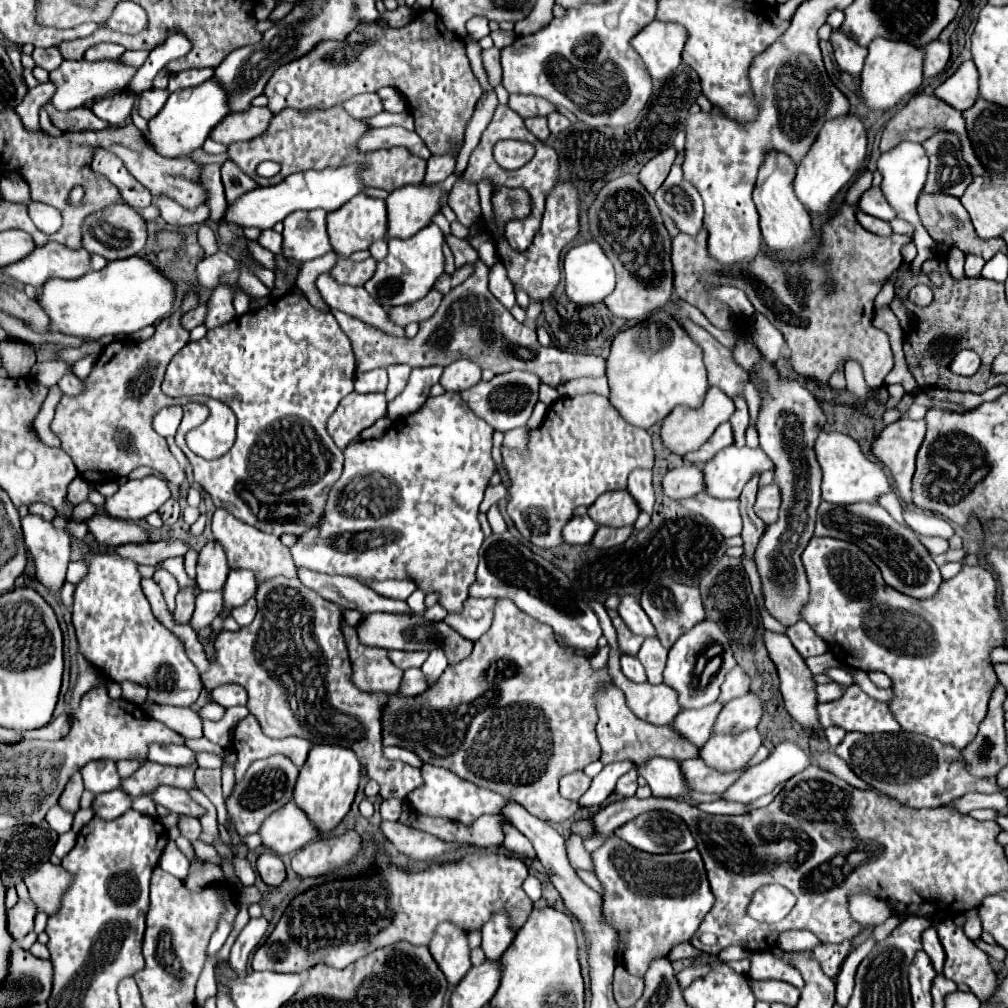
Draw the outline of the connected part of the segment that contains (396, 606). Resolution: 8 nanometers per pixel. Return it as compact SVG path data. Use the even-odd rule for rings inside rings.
M298 569L300 581L308 589L316 589L324 599L336 603L342 609L356 609L362 615L370 615L376 611L386 613L410 613L406 601L396 601L374 593L372 589L364 587L354 577L344 575L324 575L312 569Z

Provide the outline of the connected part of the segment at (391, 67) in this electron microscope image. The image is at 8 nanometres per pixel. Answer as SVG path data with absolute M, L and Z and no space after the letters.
M424 11L424 15L418 15L410 25L400 29L392 29L392 27L382 29L376 23L370 23L370 25L358 25L356 31L350 33L344 43L324 41L316 49L312 49L308 55L276 69L270 81L266 83L264 95L268 97L268 109L272 113L280 113L284 107L328 109L328 107L340 105L348 97L354 97L360 93L374 93L380 87L394 87L402 93L402 97L406 99L416 119L416 133L424 139L432 155L452 153L458 157L464 145L466 125L472 117L472 111L478 99L482 97L482 89L478 79L472 73L472 67L464 49L464 41L456 37L452 31L448 31L434 11Z

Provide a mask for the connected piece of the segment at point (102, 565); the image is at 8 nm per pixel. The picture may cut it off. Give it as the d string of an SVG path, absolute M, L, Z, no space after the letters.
M112 549L88 551L82 559L88 563L88 573L76 585L72 609L80 653L108 681L132 681L156 689L158 705L190 707L202 691L200 673L188 659L182 641L152 615L140 587L138 563L120 557Z

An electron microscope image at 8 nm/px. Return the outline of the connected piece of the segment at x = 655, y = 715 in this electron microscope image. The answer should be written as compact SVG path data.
M608 641L610 657L608 657L608 673L612 677L612 683L620 687L626 695L628 707L642 717L644 721L652 721L654 725L668 725L674 721L674 717L680 713L680 703L676 697L676 691L664 683L650 685L650 683L632 683L628 677L624 677L620 669L620 649L618 641Z

